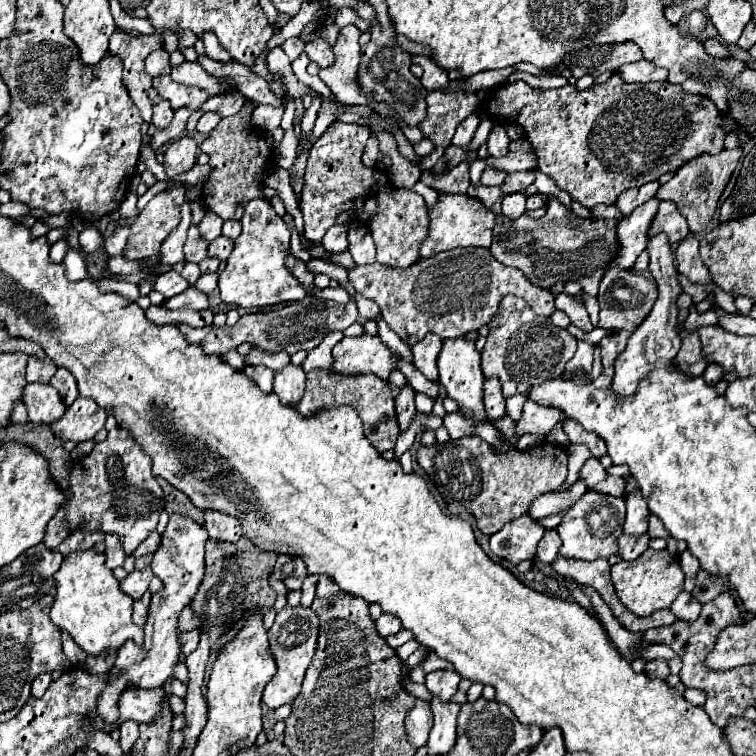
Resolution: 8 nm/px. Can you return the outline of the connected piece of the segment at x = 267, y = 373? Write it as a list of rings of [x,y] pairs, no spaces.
[[[244,367],[244,373],[258,383],[258,387],[264,391],[264,393],[270,393],[272,391],[272,377],[274,377],[274,371],[270,371],[268,367]]]

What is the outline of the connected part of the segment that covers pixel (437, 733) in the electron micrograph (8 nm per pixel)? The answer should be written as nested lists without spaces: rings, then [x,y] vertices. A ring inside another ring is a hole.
[[[432,697],[432,713],[434,727],[428,739],[430,755],[446,755],[456,743],[456,719],[458,719],[460,703],[446,701],[442,703],[438,697]]]

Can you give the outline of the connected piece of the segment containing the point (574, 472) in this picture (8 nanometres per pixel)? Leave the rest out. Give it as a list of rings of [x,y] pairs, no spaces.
[[[570,445],[568,447],[568,477],[566,477],[566,487],[562,487],[562,491],[570,491],[572,489],[572,485],[580,477],[582,465],[590,457],[592,457],[592,453],[590,453],[590,449],[586,445]]]

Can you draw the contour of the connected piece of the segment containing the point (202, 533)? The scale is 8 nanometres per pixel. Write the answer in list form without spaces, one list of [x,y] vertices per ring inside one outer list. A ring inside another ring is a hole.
[[[170,515],[170,523],[166,527],[166,533],[162,535],[162,543],[152,559],[152,571],[156,577],[162,579],[164,587],[160,593],[152,595],[148,621],[144,623],[144,645],[122,645],[118,649],[116,665],[108,671],[110,673],[110,685],[104,689],[104,693],[98,699],[98,715],[106,723],[114,723],[118,719],[118,697],[120,693],[132,683],[140,689],[154,689],[162,687],[166,679],[172,677],[174,665],[178,663],[182,655],[182,647],[178,643],[178,617],[182,609],[194,599],[206,571],[204,563],[204,545],[208,541],[206,529],[198,523],[194,523],[190,517],[182,515]]]

